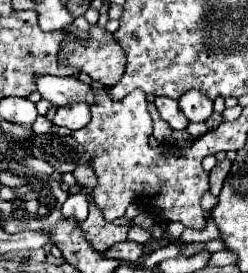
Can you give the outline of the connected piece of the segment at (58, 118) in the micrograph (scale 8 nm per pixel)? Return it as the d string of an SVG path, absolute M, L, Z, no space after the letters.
M69 104L63 108L57 108L53 124L55 126L65 126L69 130L81 130L83 126L87 126L91 120L91 112L89 106L85 104Z

